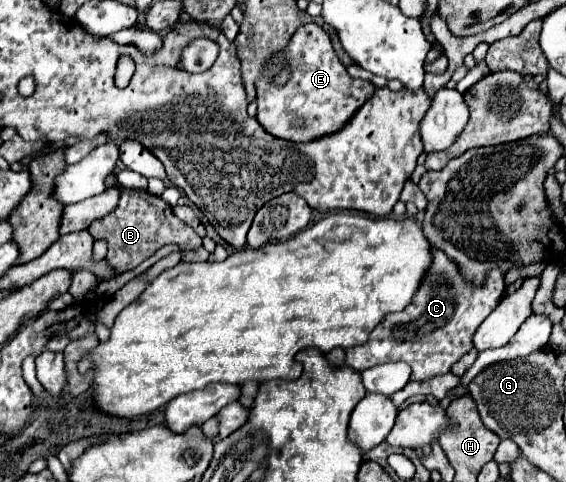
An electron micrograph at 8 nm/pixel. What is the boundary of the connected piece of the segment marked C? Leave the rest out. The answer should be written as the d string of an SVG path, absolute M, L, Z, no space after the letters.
M433 249L433 265L413 301L401 313L391 313L385 317L385 321L373 329L365 345L349 347L346 350L346 364L356 371L363 371L389 361L405 361L413 369L413 381L429 381L445 375L451 371L453 363L473 349L473 335L477 327L501 301L505 289L507 285L501 273L489 273L489 281L485 281L483 289L473 289L469 283L461 281L457 265L453 265L453 261L449 261L441 249Z

